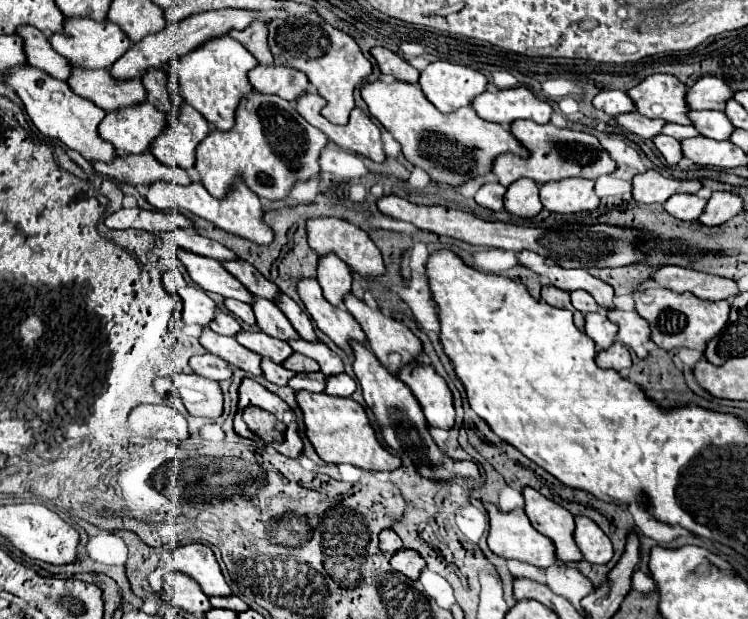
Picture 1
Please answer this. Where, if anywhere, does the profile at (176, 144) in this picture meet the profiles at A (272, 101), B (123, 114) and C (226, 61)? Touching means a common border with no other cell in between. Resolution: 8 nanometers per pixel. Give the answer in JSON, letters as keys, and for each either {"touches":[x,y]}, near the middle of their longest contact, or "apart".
{"A":{"touches":[198,144]},"B":{"touches":[158,135]},"C":{"touches":[198,112]}}

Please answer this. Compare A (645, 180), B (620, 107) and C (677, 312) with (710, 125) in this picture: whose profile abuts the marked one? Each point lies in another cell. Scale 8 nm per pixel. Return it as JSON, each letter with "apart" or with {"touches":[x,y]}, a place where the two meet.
{"A":"apart","B":"apart","C":"apart"}

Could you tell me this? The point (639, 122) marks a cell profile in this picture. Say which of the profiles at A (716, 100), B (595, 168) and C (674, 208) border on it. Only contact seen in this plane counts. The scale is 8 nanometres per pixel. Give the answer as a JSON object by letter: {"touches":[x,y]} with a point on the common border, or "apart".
{"A":"apart","B":"apart","C":"apart"}

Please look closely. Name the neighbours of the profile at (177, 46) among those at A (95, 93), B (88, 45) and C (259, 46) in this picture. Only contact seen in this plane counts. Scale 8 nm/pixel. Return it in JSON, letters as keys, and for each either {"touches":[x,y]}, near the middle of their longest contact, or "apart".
{"A":{"touches":[122,79]},"B":{"touches":[121,56]},"C":{"touches":[245,26]}}

